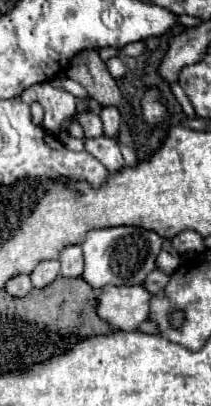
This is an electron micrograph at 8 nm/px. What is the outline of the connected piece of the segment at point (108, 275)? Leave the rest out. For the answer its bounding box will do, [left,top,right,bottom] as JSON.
[81,226,161,290]

